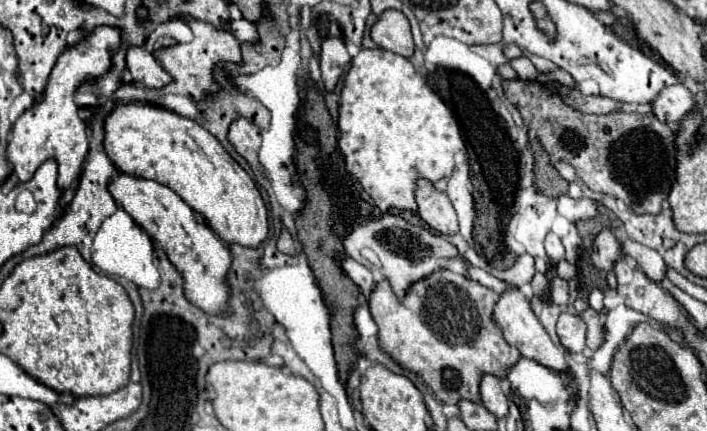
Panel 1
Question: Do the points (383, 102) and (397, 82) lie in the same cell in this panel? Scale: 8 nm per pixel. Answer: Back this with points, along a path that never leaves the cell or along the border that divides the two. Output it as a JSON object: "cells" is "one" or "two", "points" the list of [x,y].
{"cells":"one","points":[[391,94]]}

